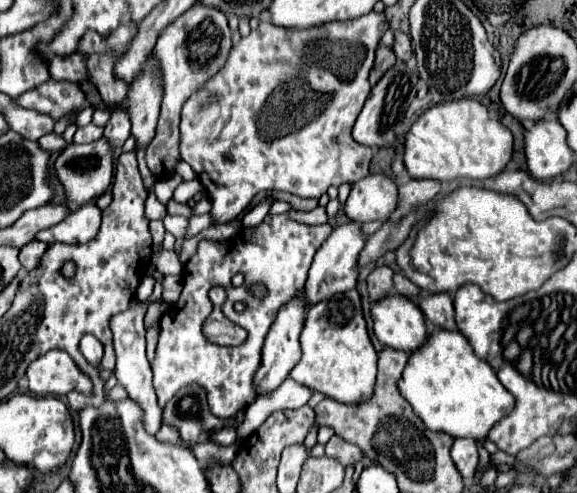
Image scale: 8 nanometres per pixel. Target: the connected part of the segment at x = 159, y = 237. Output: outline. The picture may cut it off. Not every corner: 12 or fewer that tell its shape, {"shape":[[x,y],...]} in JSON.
{"shape":[[161,220],[150,221],[153,244],[162,244],[166,232]]}

